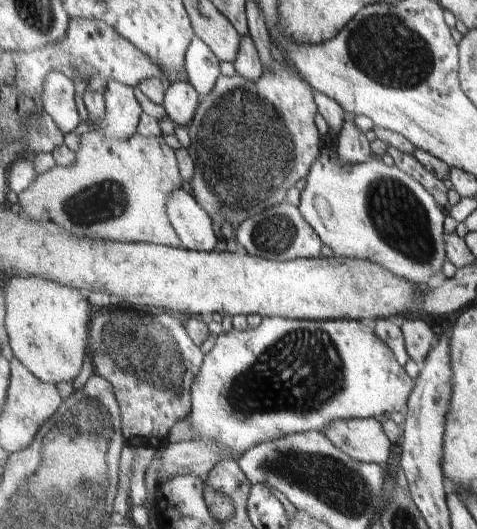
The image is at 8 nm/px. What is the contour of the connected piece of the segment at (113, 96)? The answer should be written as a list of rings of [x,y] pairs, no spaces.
[[[110,80],[104,91],[106,114],[99,121],[88,118],[84,123],[88,126],[87,133],[81,136],[74,131],[65,133],[65,145],[78,151],[81,139],[98,133],[109,143],[122,142],[137,134],[137,127],[143,115],[141,102],[135,95],[133,86],[125,85],[117,80]]]

